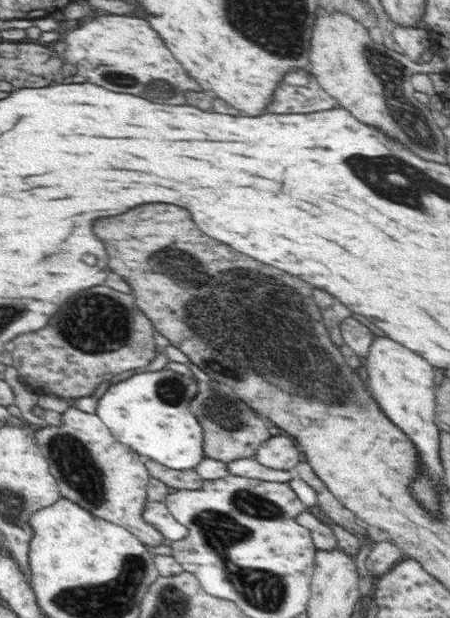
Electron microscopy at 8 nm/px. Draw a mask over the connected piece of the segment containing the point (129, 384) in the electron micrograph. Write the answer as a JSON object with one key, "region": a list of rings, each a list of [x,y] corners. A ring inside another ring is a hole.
{"region":[[[168,368],[135,375],[107,389],[97,401],[96,414],[111,433],[139,455],[170,467],[171,469],[194,469],[203,455],[203,433],[197,419],[191,415],[190,403],[203,389],[193,377],[175,373]]]}

